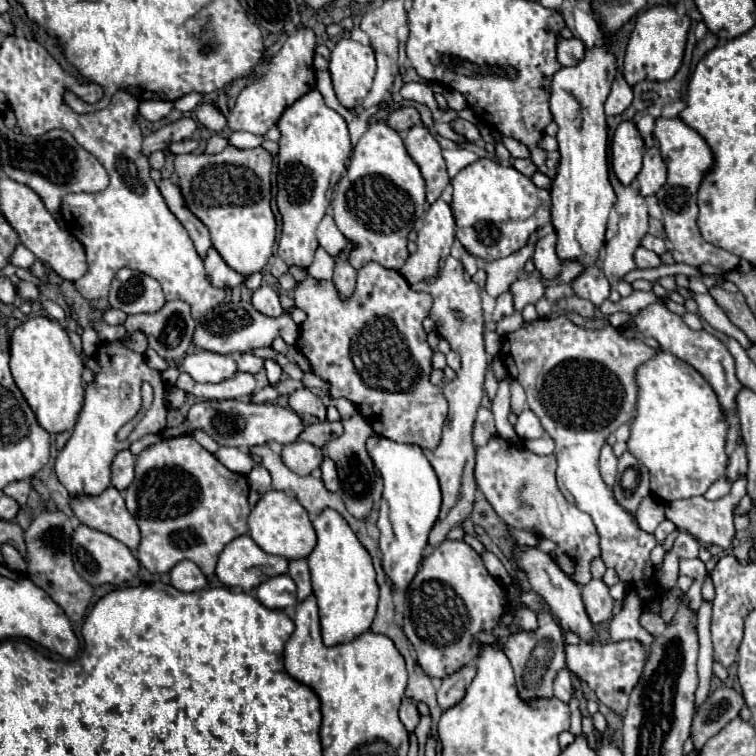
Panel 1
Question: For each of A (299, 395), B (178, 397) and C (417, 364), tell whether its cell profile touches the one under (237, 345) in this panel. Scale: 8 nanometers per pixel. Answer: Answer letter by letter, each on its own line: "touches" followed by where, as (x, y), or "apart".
A: apart
B: apart
C: touches (298, 335)

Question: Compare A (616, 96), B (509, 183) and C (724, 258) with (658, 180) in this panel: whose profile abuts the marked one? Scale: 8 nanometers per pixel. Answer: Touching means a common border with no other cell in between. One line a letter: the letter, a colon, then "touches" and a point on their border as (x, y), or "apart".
A: apart
B: apart
C: touches (665, 167)

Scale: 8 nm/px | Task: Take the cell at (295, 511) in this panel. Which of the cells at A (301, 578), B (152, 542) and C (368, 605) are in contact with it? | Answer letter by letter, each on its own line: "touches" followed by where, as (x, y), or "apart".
A: touches (298, 558)
B: touches (247, 520)
C: touches (315, 536)

